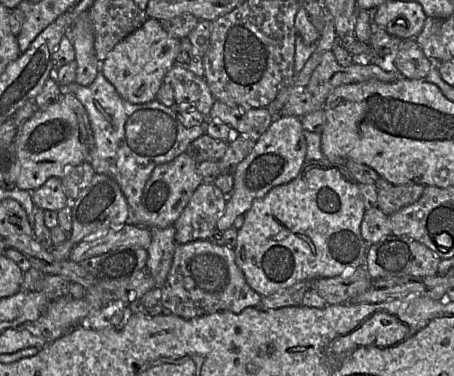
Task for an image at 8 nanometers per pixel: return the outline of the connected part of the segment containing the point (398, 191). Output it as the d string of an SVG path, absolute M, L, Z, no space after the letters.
M382 177L375 182L378 193L377 207L388 216L415 203L423 194L424 185L395 185Z

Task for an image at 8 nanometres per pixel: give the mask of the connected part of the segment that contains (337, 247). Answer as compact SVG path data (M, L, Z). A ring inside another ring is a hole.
M325 158L306 159L292 181L275 186L266 195L253 201L251 208L245 213L243 225L238 229L234 247L236 264L250 287L262 297L300 281L336 277L365 266L369 247L361 236L361 222L365 211L359 184L344 164L334 164Z

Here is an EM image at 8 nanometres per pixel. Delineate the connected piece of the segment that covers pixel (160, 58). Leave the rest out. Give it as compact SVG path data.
M149 17L100 62L100 71L123 99L133 104L145 104L156 99L166 74L176 62L180 45L181 40L169 36L159 20Z

